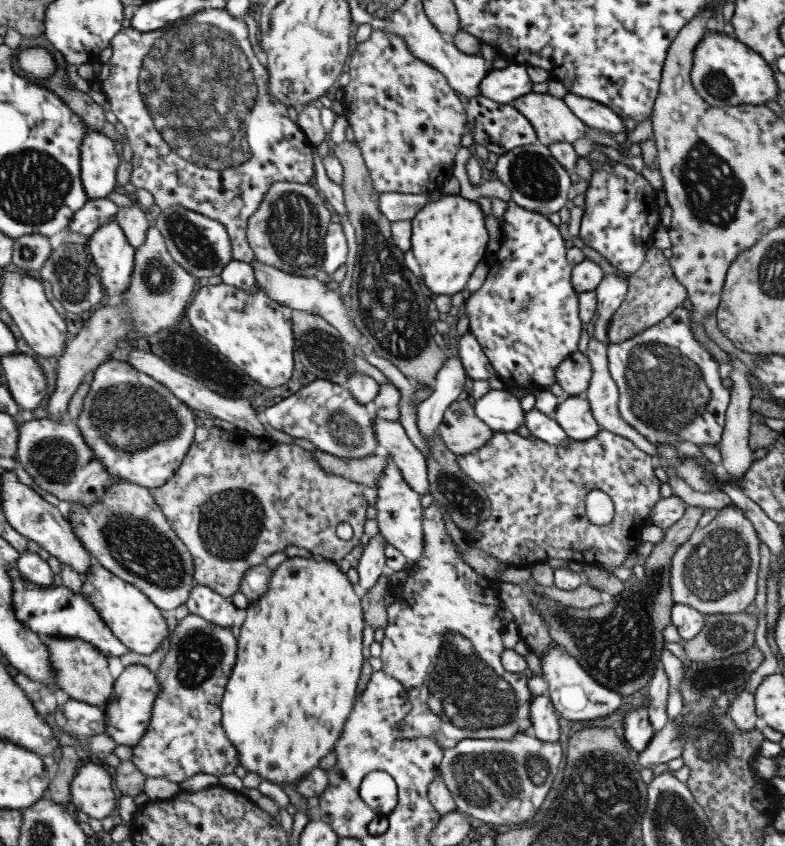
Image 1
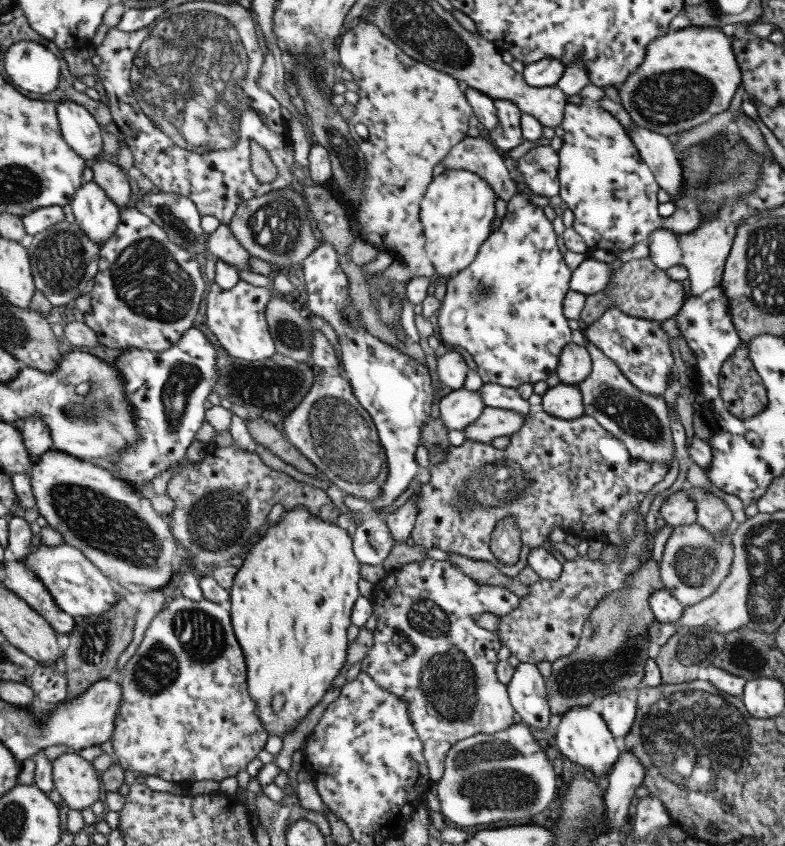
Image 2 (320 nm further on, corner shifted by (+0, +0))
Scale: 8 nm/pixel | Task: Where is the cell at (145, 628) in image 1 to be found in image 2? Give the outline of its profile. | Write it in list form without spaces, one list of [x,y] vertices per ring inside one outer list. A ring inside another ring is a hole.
[[[67,543],[51,547],[45,545],[32,546],[33,554],[24,564],[37,572],[41,582],[44,582],[56,597],[57,604],[67,614],[76,618],[97,617],[108,613],[121,594],[111,586],[112,579],[104,574],[83,551]]]

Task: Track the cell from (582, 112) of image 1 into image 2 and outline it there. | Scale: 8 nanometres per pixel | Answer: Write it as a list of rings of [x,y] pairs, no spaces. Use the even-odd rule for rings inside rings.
[[[632,123],[633,128],[625,132],[639,158],[650,168],[658,188],[665,190],[668,201],[676,202],[682,192],[682,166],[675,156],[674,146],[666,136]]]

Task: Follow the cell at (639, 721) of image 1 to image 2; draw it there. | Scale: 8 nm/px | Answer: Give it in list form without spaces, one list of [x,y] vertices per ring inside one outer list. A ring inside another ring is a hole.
[[[609,693],[601,697],[599,714],[605,721],[608,731],[618,741],[631,728],[636,713],[636,701],[630,694]]]

